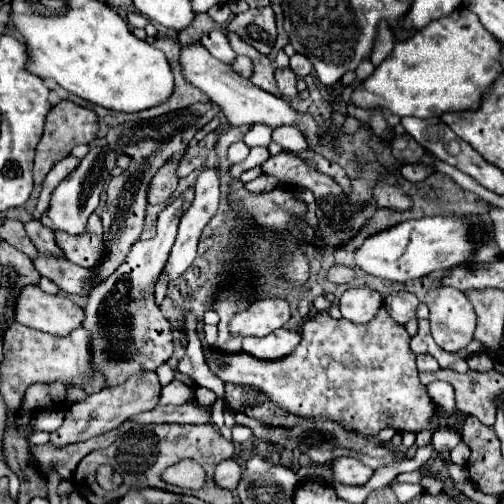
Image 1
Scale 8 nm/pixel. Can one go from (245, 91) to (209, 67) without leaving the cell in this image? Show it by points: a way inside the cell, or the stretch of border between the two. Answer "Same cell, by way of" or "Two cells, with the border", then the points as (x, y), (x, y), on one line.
Same cell, by way of (227, 80)

